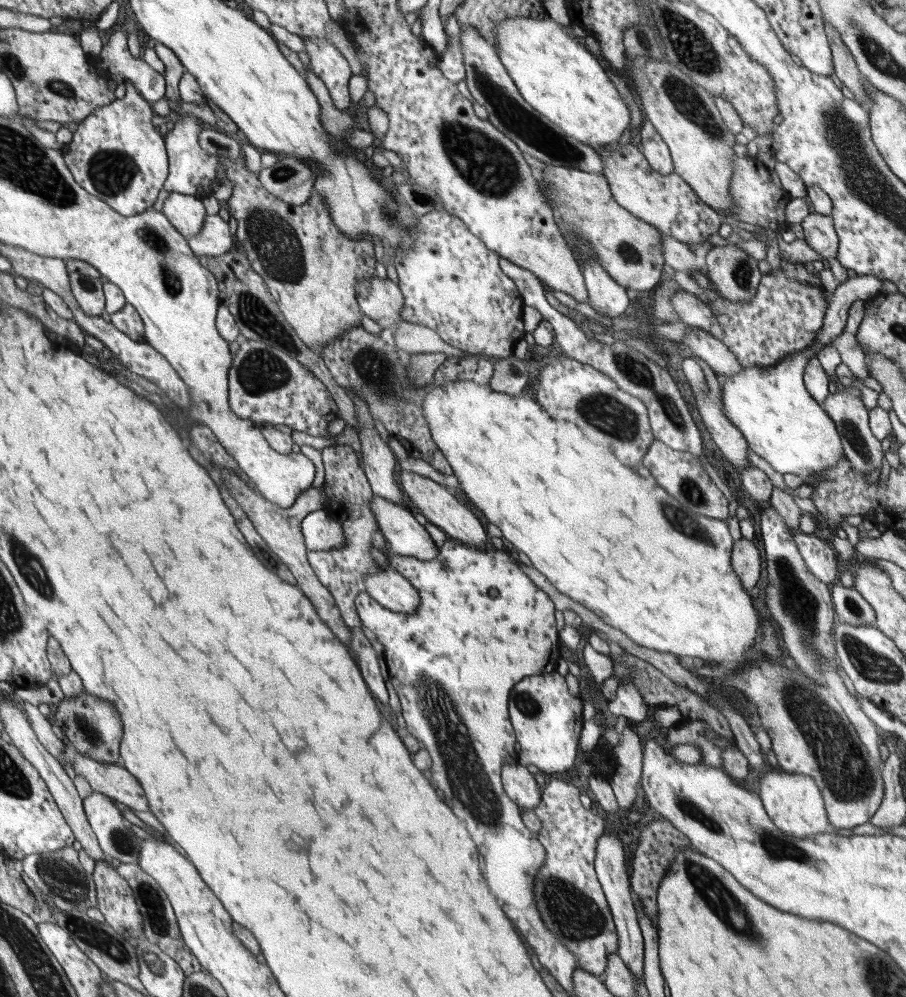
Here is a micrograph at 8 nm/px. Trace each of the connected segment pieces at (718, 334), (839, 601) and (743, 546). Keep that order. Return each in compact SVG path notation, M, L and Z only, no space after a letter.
M684 290L676 291L670 297L670 304L682 322L706 330L720 341L724 339L724 329L721 322L716 320L714 314L710 312L710 308L694 294Z
M834 585L830 587L835 616L839 622L852 626L873 625L876 620L875 610L870 603L852 586Z
M737 540L732 546L732 566L742 581L743 587L748 591L760 580L760 550L753 541Z

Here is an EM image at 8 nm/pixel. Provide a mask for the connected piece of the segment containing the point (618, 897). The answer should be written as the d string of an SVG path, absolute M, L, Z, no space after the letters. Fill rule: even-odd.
M608 831L603 837L599 838L599 850L596 853L595 865L599 871L600 883L603 884L604 892L609 898L612 914L614 914L615 926L619 934L618 955L630 971L636 976L642 977L645 962L645 938L637 915L636 902L633 899L634 891L631 887L631 877L628 875L624 846L616 831Z

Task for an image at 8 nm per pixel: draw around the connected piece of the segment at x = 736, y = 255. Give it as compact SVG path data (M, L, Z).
M713 245L707 256L707 274L720 297L734 303L754 299L762 274L756 257L736 245Z

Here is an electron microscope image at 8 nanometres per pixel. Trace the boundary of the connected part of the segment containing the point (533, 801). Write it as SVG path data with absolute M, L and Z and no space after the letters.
M521 764L506 765L500 773L500 778L503 778L503 787L508 796L522 809L534 809L541 804L542 788L526 767Z

